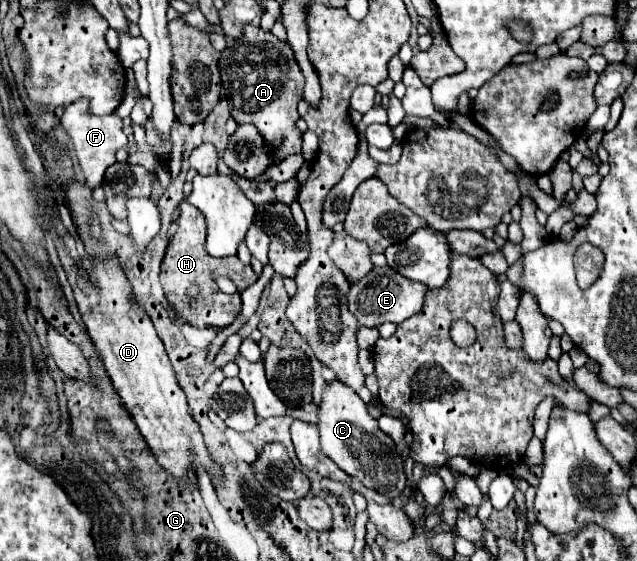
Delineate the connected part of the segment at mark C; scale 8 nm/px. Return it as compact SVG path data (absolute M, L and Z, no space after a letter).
M342 382L326 386L320 402L320 444L322 452L332 458L344 472L358 478L366 488L384 494L386 498L398 498L406 488L406 474L402 468L402 456L396 454L394 440L378 428L378 422L368 414L360 396Z

